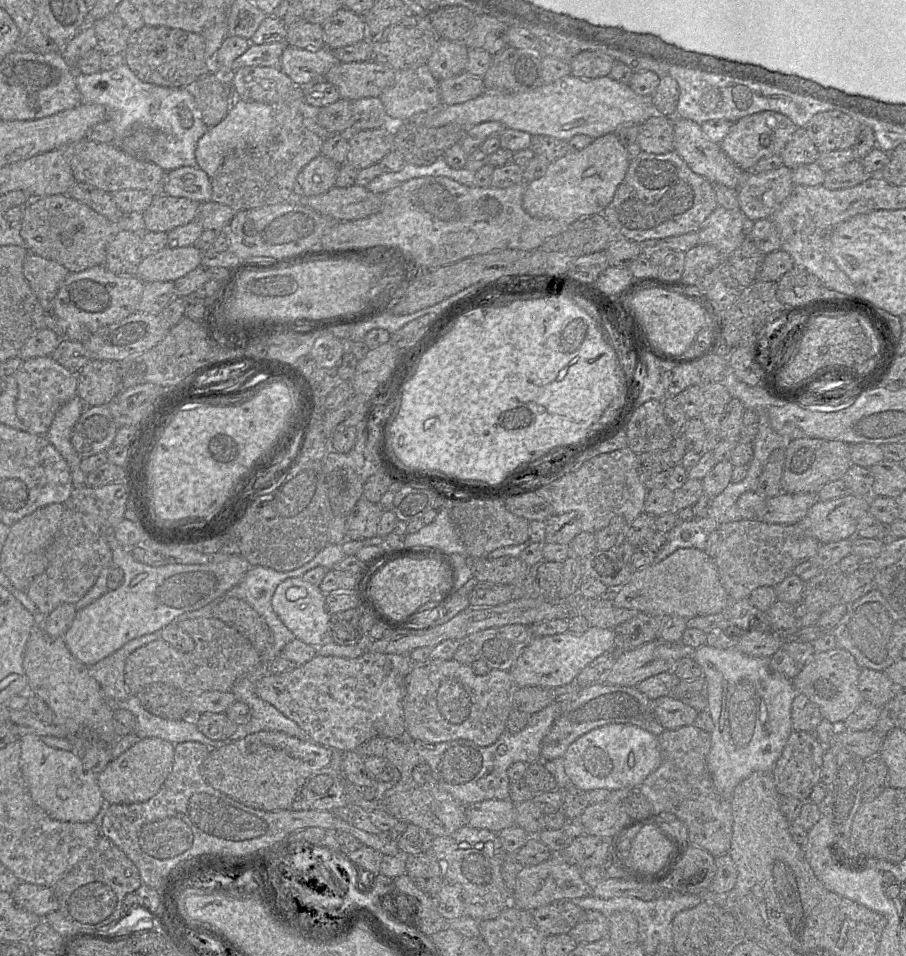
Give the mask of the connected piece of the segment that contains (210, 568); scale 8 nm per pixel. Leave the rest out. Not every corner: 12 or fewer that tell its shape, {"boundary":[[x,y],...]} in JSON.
{"boundary":[[109,536],[122,584],[78,610],[63,640],[91,667],[225,595],[238,553],[150,567]]}

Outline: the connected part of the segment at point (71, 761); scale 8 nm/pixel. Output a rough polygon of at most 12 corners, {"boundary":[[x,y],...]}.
{"boundary":[[22,736],[32,800],[55,820],[92,822],[103,797],[81,755]]}

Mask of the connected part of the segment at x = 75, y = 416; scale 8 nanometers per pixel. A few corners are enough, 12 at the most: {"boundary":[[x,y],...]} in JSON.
{"boundary":[[76,395],[57,412],[46,434],[66,460],[74,488],[86,486],[82,459],[71,443],[86,404]]}

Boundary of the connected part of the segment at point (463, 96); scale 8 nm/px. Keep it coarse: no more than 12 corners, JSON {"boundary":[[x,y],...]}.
{"boundary":[[464,71],[439,81],[442,105],[484,93],[482,78]]}

